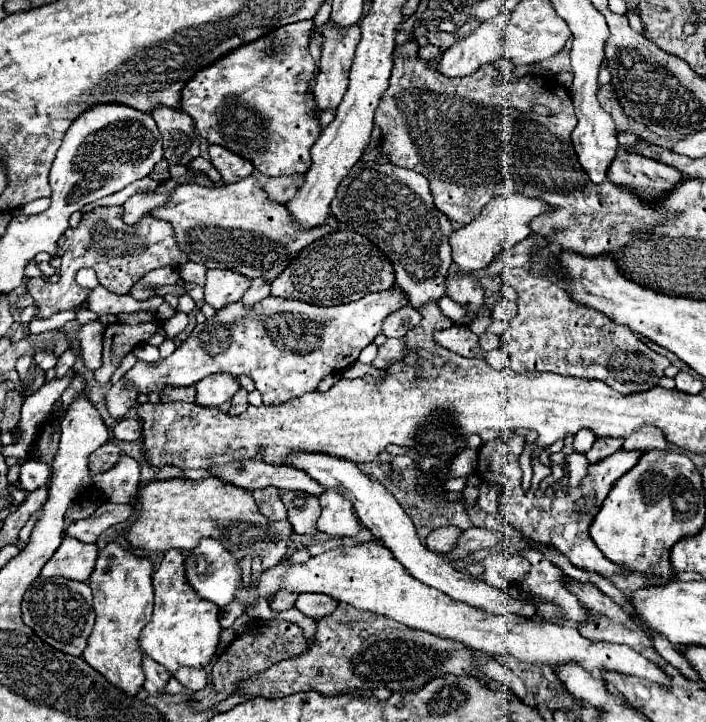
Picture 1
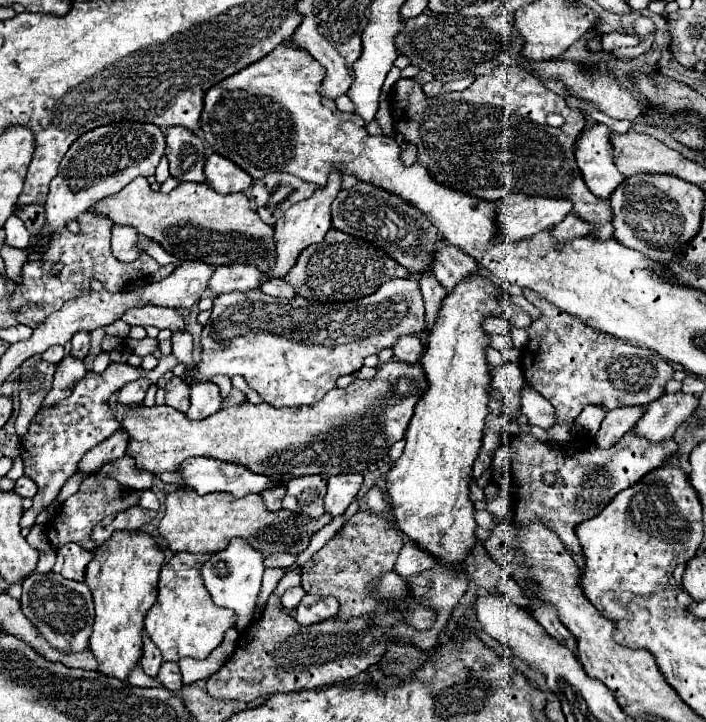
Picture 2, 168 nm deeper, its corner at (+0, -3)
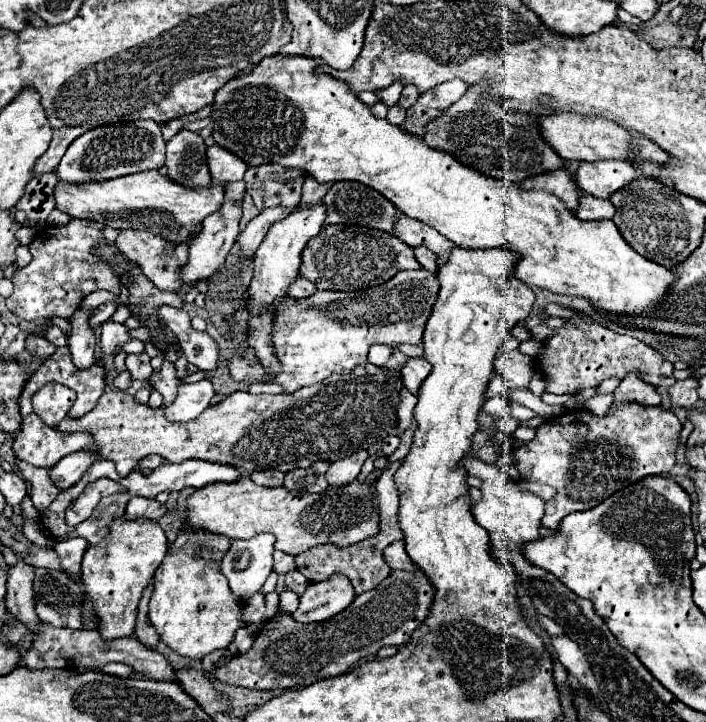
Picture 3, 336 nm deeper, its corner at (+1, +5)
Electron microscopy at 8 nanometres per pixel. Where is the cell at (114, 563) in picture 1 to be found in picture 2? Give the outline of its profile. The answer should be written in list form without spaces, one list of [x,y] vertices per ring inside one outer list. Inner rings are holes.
[[[115,532],[105,544],[95,550],[95,558],[89,562],[85,572],[85,584],[93,592],[95,602],[95,624],[89,640],[89,650],[97,658],[99,672],[127,682],[129,672],[139,664],[143,652],[143,632],[145,614],[157,600],[157,578],[163,566],[163,552],[157,548],[155,540],[145,532]]]

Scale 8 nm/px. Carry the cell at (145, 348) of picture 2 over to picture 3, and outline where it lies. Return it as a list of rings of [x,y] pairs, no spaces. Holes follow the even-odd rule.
[[[112,320],[102,324],[102,352],[104,354],[114,354],[114,348],[128,340],[130,340],[130,334],[124,324],[116,324]]]

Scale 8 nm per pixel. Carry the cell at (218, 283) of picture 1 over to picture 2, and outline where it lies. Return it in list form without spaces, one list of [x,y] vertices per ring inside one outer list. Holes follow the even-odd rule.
[[[231,264],[215,268],[213,276],[209,278],[209,290],[213,296],[227,294],[227,292],[249,292],[259,288],[263,274],[249,264]]]

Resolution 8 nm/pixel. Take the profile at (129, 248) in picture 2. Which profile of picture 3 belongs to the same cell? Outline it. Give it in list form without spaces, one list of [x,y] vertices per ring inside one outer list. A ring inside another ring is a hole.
[[[122,230],[116,238],[116,246],[124,256],[142,268],[156,288],[168,292],[178,292],[182,288],[182,266],[174,256],[176,246],[172,242],[150,232]]]

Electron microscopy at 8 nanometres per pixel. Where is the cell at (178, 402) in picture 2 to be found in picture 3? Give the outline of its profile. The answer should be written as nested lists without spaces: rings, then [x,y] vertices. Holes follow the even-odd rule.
[[[164,360],[162,366],[160,366],[160,370],[154,370],[152,372],[148,384],[164,396],[164,402],[174,400],[174,392],[176,392],[178,384],[180,384],[180,380],[176,378],[174,364],[170,360]]]

